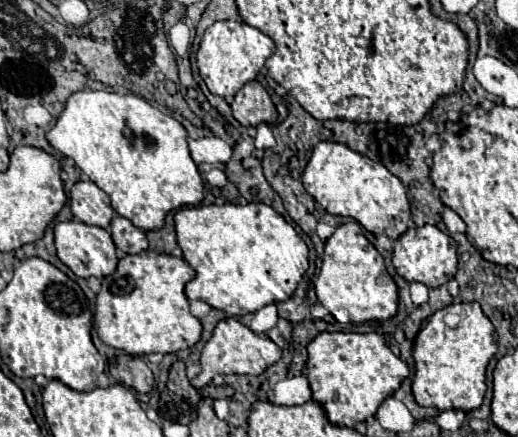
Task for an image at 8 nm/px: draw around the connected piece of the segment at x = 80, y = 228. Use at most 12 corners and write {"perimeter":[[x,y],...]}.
{"perimeter":[[76,219],[54,225],[58,259],[104,279],[118,263],[110,233]]}

